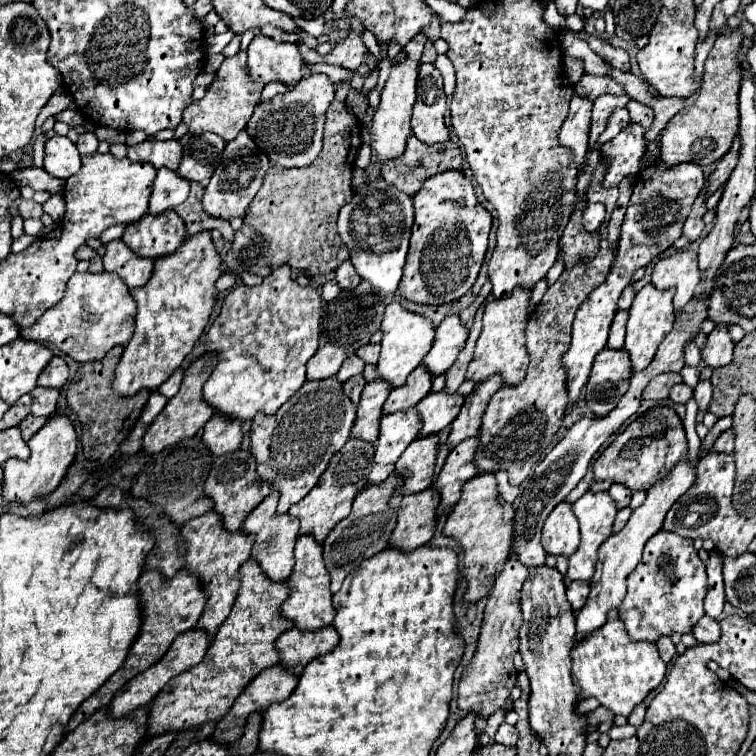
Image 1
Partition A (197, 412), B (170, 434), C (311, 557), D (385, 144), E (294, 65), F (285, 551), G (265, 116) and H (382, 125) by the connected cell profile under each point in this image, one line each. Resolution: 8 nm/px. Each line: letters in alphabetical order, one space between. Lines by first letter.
A B
C
D H
E
F
G

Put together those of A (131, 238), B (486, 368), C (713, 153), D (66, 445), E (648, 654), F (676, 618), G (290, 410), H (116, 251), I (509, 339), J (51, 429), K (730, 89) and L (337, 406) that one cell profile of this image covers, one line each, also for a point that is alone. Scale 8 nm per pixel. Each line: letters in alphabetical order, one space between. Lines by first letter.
A
B I
C K
D J
E
F
G L
H

